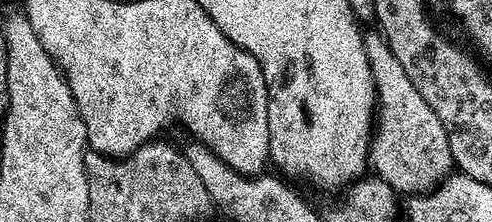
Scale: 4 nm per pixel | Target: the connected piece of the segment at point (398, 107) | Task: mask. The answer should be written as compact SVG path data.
M375 29L369 30L364 32L365 48L377 90L375 130L369 145L369 163L386 188L393 190L394 187L402 191L405 197L414 193L428 193L434 187L440 187L455 167L447 131L443 129L443 121L435 117L435 109L431 109L431 105L423 101L419 89L411 85L411 77L407 77L403 65L399 65L395 53L391 53L384 35Z

